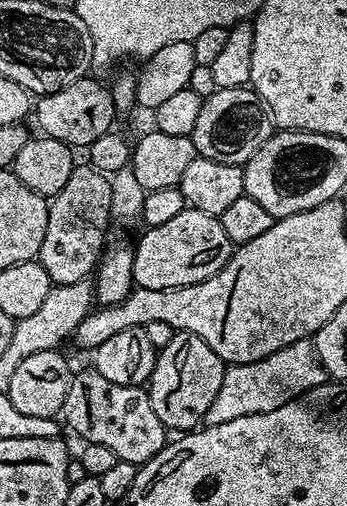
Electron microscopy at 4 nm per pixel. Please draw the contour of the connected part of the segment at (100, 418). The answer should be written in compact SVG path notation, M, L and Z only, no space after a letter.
M77 370L73 374L62 412L66 427L68 422L69 429L81 435L85 444L106 446L116 454L119 462L149 463L165 445L166 428L158 421L158 413L154 413L154 405L150 405L147 390L143 386L114 385L114 381L106 381L102 373L87 370Z

